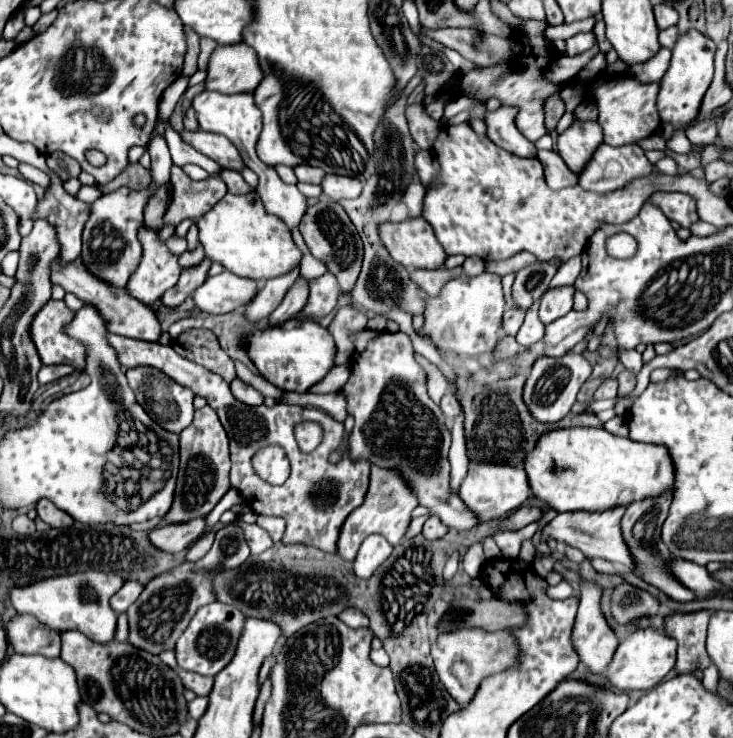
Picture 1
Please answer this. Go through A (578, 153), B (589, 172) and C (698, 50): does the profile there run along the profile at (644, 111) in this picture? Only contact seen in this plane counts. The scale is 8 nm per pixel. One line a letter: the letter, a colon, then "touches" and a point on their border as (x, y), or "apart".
A: touches (602, 129)
B: touches (618, 146)
C: touches (656, 103)

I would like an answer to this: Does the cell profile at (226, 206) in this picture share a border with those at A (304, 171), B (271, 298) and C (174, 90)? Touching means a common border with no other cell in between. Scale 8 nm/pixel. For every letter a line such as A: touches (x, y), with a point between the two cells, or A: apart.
A: apart
B: touches (280, 274)
C: apart

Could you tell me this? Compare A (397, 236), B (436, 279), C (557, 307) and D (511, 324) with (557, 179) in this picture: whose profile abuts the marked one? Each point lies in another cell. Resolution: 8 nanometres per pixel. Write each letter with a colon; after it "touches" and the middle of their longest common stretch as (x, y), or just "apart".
A: apart
B: apart
C: apart
D: apart

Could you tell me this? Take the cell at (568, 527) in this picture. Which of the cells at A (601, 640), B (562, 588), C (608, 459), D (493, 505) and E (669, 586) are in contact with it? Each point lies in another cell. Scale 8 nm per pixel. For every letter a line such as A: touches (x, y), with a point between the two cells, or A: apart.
A: apart
B: apart
C: touches (592, 509)
D: apart
E: touches (626, 540)

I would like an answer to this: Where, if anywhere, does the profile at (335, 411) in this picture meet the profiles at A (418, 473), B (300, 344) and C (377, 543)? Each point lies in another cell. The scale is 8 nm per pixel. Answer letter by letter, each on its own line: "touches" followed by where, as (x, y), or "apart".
A: touches (344, 401)
B: touches (295, 391)
C: apart

